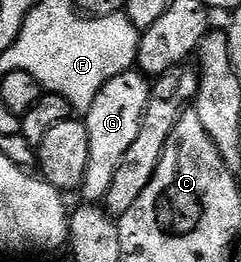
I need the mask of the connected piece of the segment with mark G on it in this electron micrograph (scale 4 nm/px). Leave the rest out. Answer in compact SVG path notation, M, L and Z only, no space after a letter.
M131 70L112 78L96 94L96 102L84 114L84 123L88 130L88 170L84 174L84 182L80 189L81 199L86 202L105 201L108 186L112 186L112 178L120 167L120 158L136 142L136 134L140 134L140 122L144 118L144 110L148 106L151 81L137 70Z

